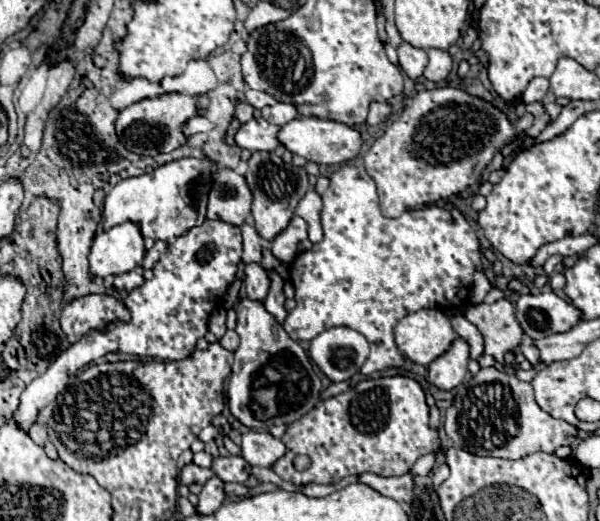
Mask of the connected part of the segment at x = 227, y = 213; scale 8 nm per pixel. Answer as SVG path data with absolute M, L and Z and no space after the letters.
M223 167L215 169L211 181L213 187L209 191L207 217L221 219L241 227L245 217L251 213L251 199L253 199L243 175Z

